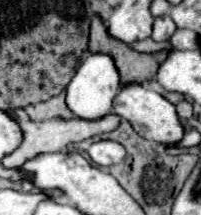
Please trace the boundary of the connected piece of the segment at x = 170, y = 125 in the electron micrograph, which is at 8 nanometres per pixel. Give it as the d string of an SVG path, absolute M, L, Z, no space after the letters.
M139 83L123 85L119 89L119 95L113 99L113 113L127 119L133 125L133 129L149 141L173 145L183 137L183 127L175 113L175 105L171 105L163 95L155 93L153 89L147 89L145 85L139 85Z

